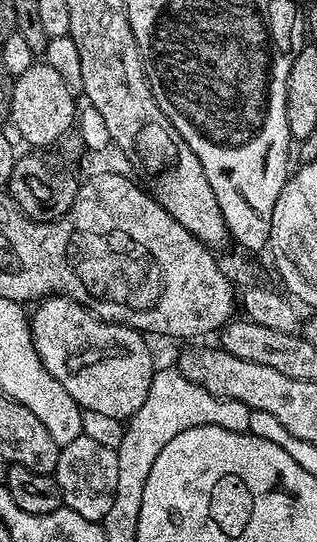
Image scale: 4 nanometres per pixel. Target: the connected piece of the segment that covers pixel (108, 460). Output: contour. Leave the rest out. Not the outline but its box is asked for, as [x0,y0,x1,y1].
[55,434,119,523]

